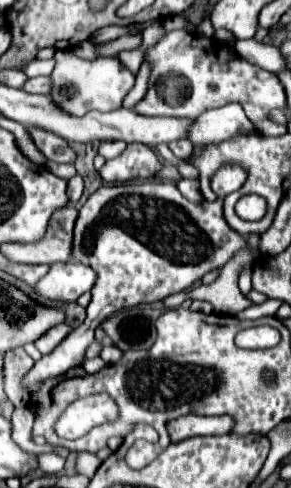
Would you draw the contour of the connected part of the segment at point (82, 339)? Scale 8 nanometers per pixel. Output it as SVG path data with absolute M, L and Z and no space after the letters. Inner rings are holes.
M172 182L120 184L96 190L82 206L74 226L74 260L92 266L98 272L98 280L92 288L92 300L88 304L88 316L84 324L76 328L66 338L66 342L58 346L58 350L46 354L42 360L34 364L34 368L24 378L24 386L30 388L34 382L56 378L58 374L66 374L66 370L78 366L82 362L86 346L94 338L94 328L98 328L98 324L112 312L144 302L160 302L170 294L182 292L190 288L196 280L200 280L204 274L220 270L228 260L234 258L234 254L238 254L244 248L248 248L248 242L224 220L220 198L216 202L190 202L180 194L176 184Z

